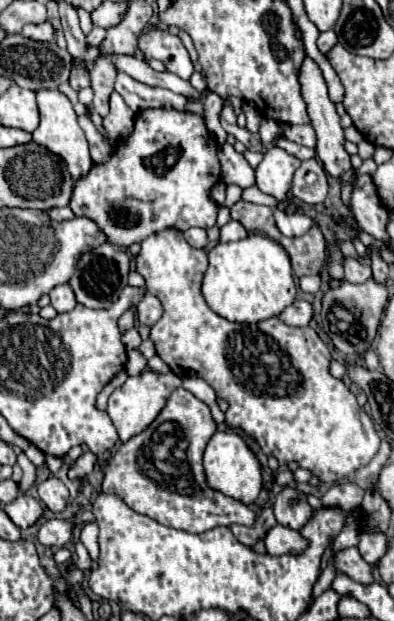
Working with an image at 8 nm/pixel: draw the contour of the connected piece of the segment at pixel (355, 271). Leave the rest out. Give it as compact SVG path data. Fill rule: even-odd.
M346 258L346 262L344 262L344 280L346 282L360 284L360 282L366 282L370 276L372 276L370 266L362 266L358 260Z

